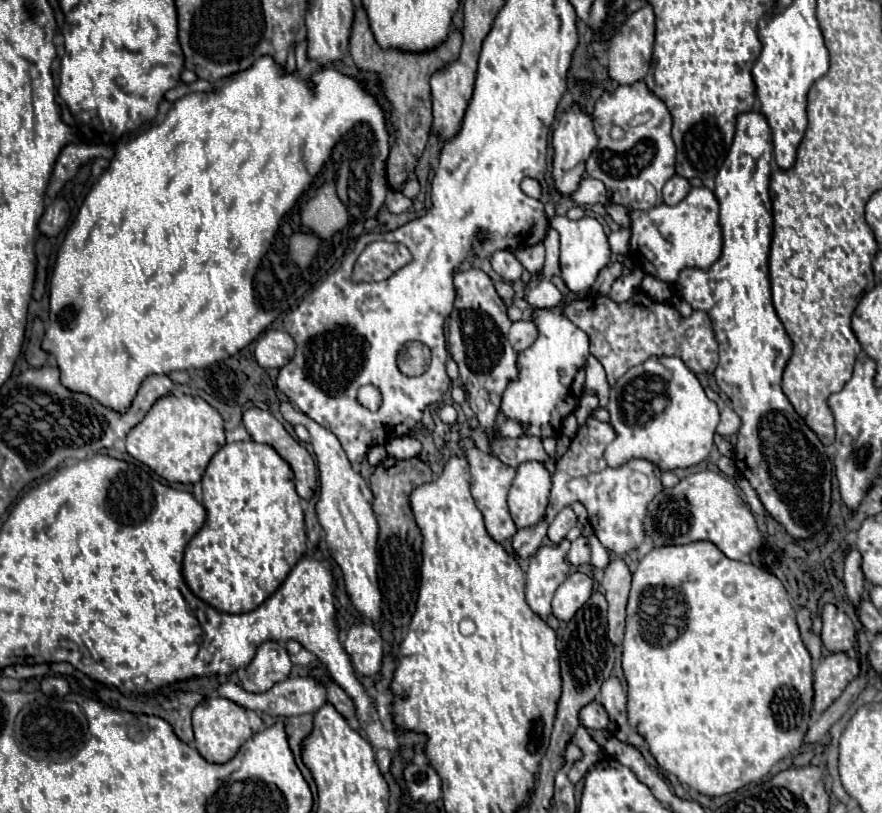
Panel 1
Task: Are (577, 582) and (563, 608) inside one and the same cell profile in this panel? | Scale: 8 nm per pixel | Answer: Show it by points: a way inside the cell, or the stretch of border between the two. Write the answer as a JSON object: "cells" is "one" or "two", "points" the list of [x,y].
{"cells":"one","points":[[569,595]]}

